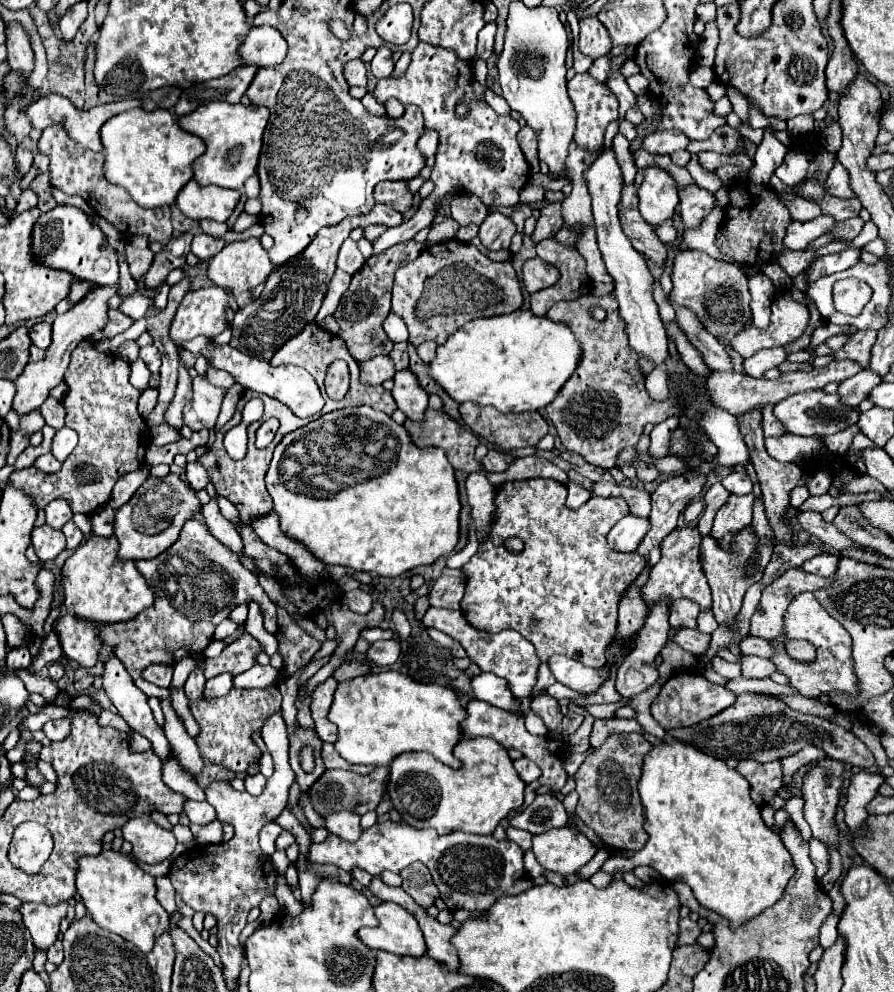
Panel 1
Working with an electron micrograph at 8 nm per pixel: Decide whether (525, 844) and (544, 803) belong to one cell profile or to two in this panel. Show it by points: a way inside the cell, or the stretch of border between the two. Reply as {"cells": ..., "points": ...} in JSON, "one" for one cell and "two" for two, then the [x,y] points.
{"cells":"two","points":[[506,824],[509,826],[513,826],[513,828],[526,830],[527,832],[530,832],[534,835]]}

